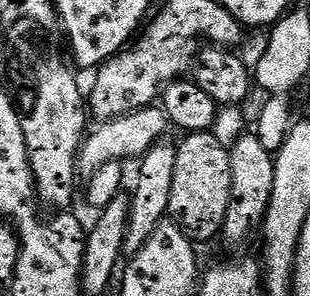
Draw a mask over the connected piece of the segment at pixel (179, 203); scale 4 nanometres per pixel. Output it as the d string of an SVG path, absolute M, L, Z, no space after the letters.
M211 131L206 133L188 133L184 142L176 145L178 160L174 166L174 184L170 191L170 207L168 217L194 243L212 241L221 236L226 219L226 207L230 207L230 151L214 139Z

